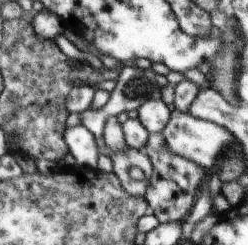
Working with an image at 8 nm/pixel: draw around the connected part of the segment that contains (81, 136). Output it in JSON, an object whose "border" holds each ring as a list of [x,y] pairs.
{"border":[[[85,125],[66,127],[63,141],[76,160],[76,167],[95,169],[100,151],[95,136]]]}

